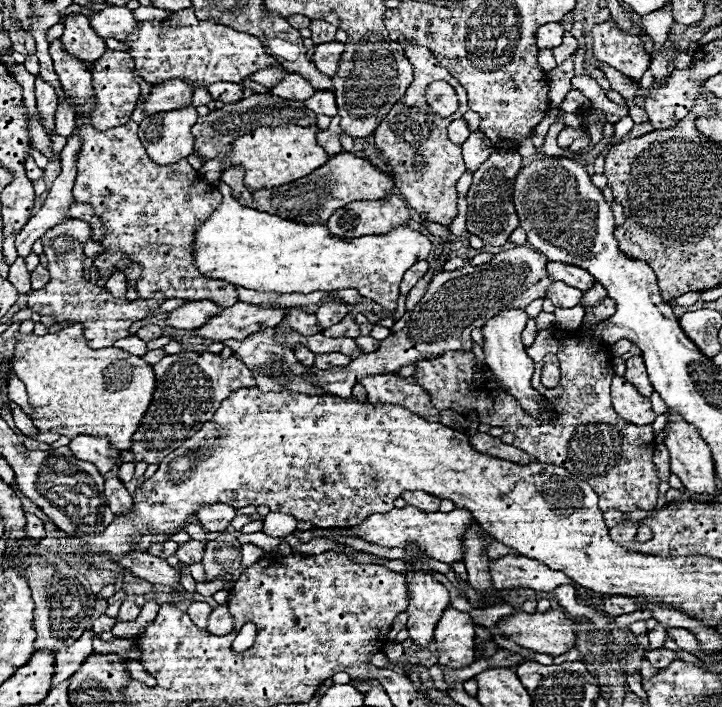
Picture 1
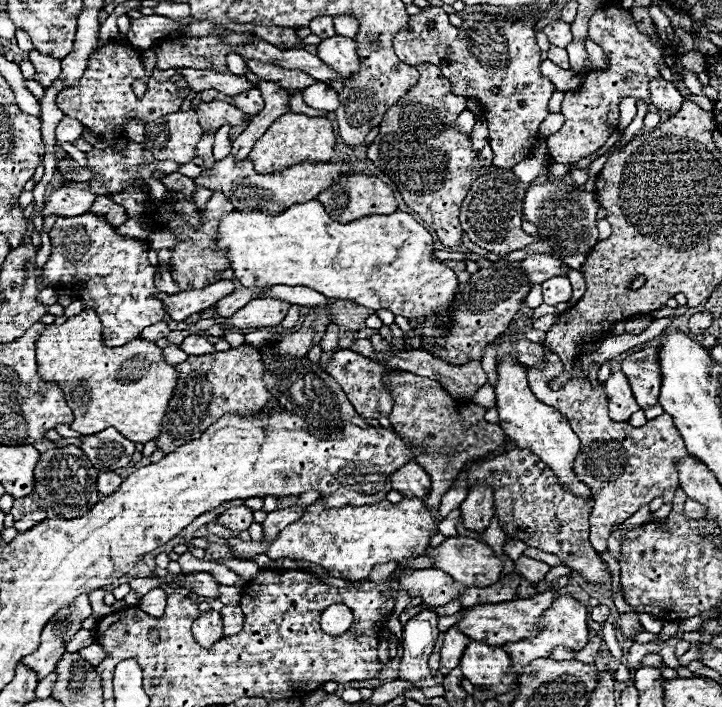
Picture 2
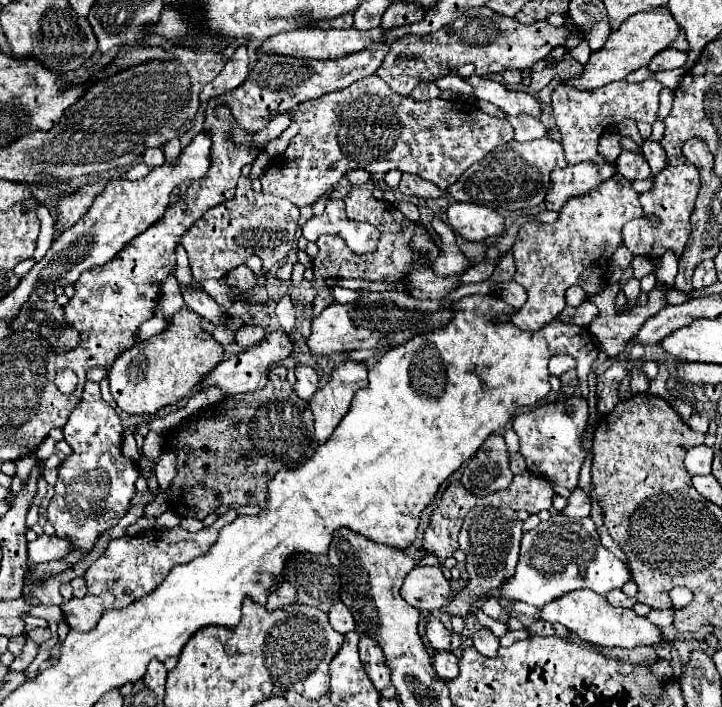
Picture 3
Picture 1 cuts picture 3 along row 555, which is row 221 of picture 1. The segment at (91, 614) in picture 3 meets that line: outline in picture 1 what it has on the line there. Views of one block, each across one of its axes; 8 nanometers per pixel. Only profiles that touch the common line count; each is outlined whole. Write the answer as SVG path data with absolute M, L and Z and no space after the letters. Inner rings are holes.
M60 38L50 42L50 56L56 74L60 76L60 84L72 98L74 108L84 110L86 122L80 128L82 150L76 162L78 176L74 198L76 202L92 204L94 212L106 226L106 236L102 240L106 252L92 258L100 276L110 276L116 268L124 270L128 264L142 264L144 270L136 282L140 298L150 298L152 292L160 290L166 298L184 298L190 302L212 300L224 308L236 304L238 294L234 284L208 278L194 266L194 234L200 222L204 222L204 218L208 218L222 202L222 194L214 186L208 186L188 160L180 160L172 166L156 166L140 144L136 122L126 122L118 126L118 130L94 130L88 122L94 106L90 72L62 46ZM124 256L132 258L124 260Z

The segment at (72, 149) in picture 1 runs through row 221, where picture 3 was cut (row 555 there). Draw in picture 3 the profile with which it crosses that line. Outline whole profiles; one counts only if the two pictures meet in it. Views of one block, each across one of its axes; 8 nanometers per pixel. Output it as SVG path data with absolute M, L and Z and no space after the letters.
M42 534L34 542L28 544L28 558L30 562L52 562L58 558L64 558L72 550L72 540L70 538L60 538L60 536L48 536Z

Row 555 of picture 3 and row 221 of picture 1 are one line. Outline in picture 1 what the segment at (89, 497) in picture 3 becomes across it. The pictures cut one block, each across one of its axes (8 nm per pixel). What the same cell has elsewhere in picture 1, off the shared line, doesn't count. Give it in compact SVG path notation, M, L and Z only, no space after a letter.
M68 220L64 224L54 226L42 236L44 252L48 258L48 272L50 280L44 288L34 290L28 298L28 308L38 314L50 314L54 316L56 322L72 320L72 322L82 322L86 326L84 334L88 340L88 346L94 350L114 346L116 340L128 338L130 332L128 328L146 318L150 312L158 310L164 304L164 294L152 294L152 298L136 298L134 302L128 302L126 298L114 298L104 286L98 286L96 282L90 282L84 276L84 244L90 242L92 238L92 228L84 220Z

